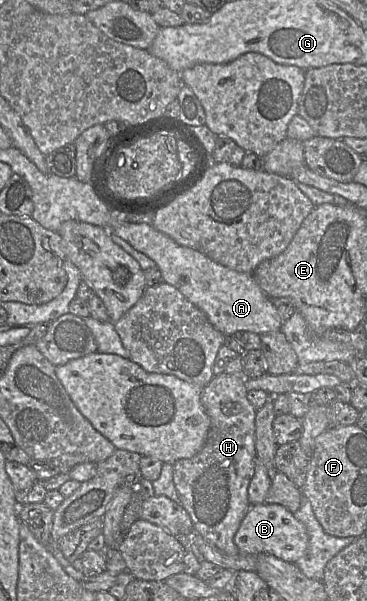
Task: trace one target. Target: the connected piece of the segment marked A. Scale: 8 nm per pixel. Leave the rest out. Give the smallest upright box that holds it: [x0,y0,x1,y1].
[109,222,285,336]

